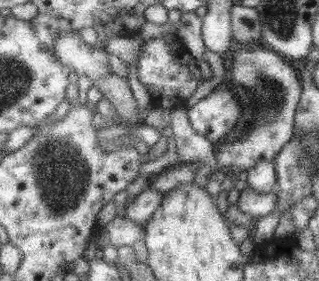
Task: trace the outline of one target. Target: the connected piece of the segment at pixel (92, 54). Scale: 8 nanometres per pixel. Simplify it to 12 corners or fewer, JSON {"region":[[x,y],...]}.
{"region":[[77,30],[54,48],[68,68],[95,85],[113,73],[108,53],[86,44]]}

